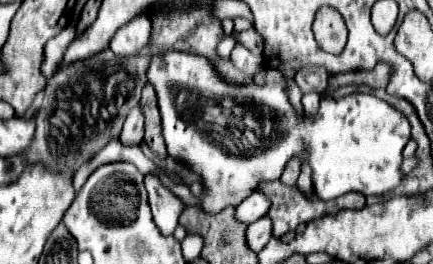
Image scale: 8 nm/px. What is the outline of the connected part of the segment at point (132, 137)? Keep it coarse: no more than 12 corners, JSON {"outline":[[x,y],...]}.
{"outline":[[139,106],[129,110],[123,130],[123,146],[143,140],[145,116]]}

